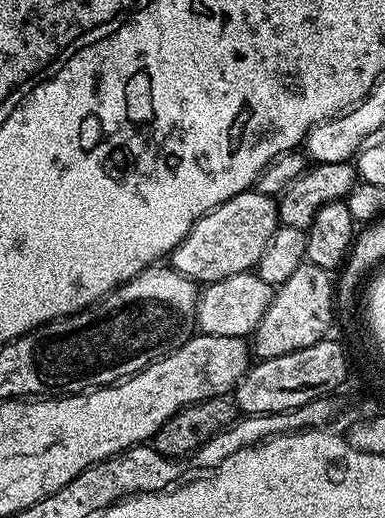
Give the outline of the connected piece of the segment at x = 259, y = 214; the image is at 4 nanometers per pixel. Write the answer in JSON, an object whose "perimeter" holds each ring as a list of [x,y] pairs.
{"perimeter":[[[254,188],[246,190],[237,196],[233,196],[225,204],[221,204],[216,210],[210,210],[208,214],[198,218],[187,234],[187,238],[181,240],[181,244],[177,244],[177,248],[171,251],[169,265],[171,269],[181,272],[196,284],[210,284],[217,280],[225,280],[229,276],[246,274],[258,267],[269,240],[275,235],[280,225],[276,199],[269,194],[260,194]]]}

